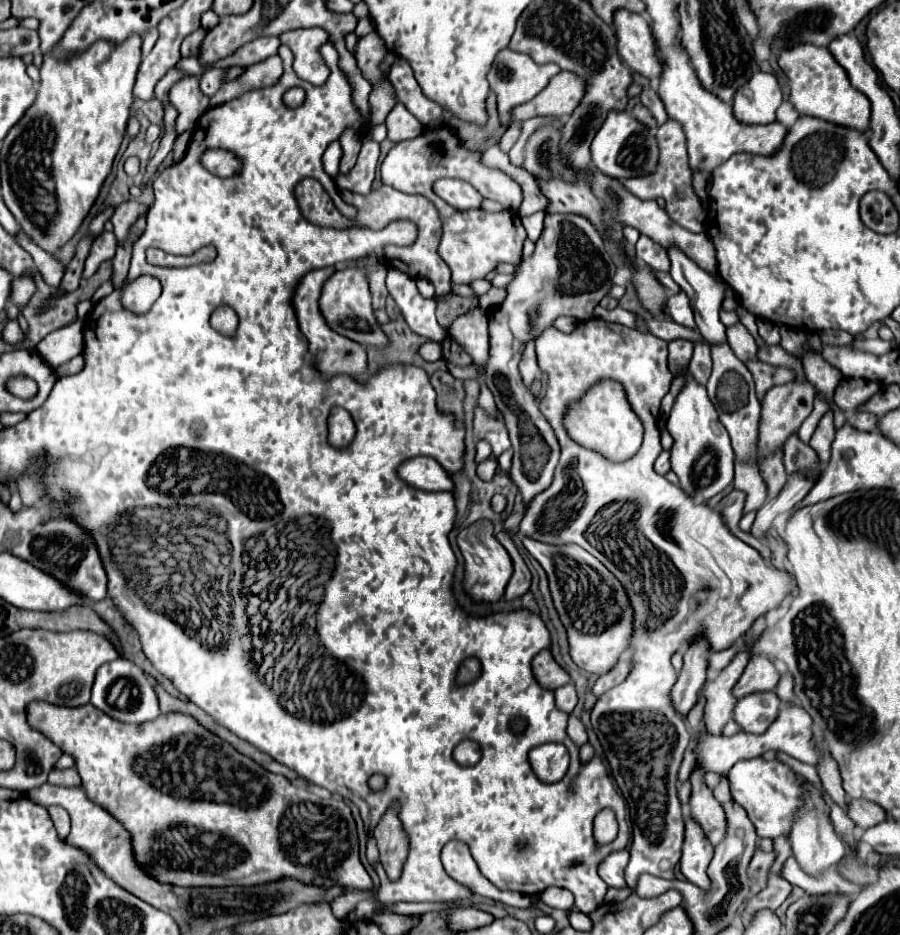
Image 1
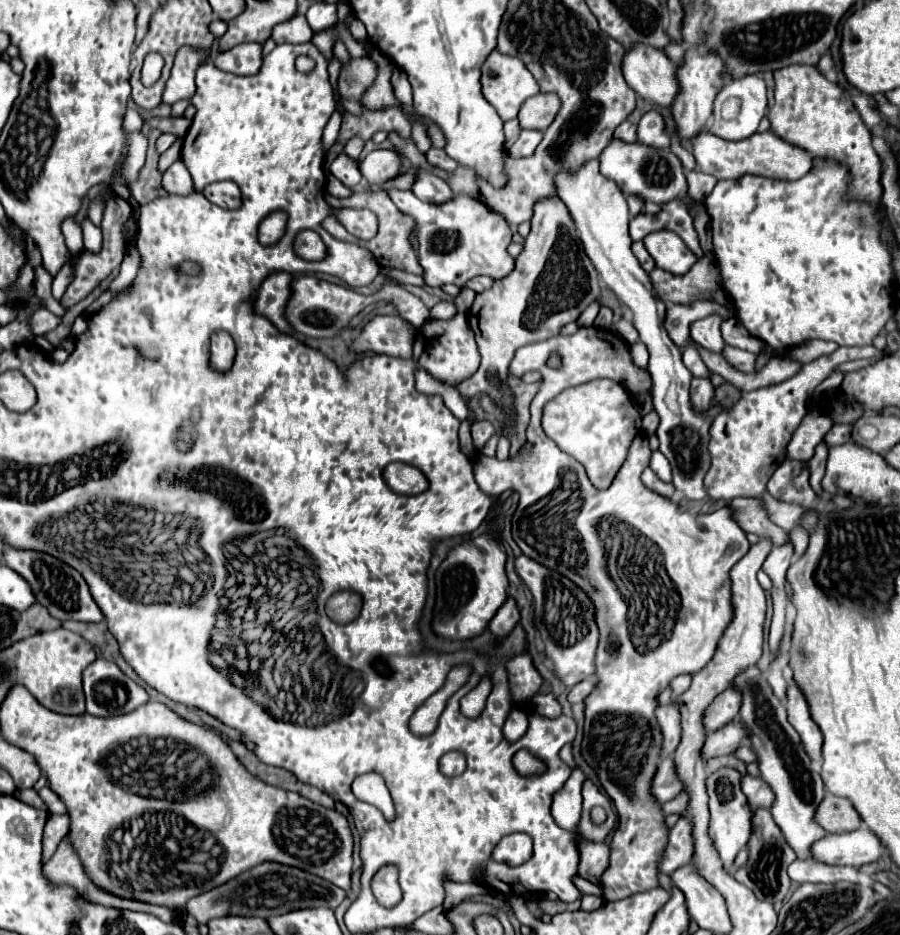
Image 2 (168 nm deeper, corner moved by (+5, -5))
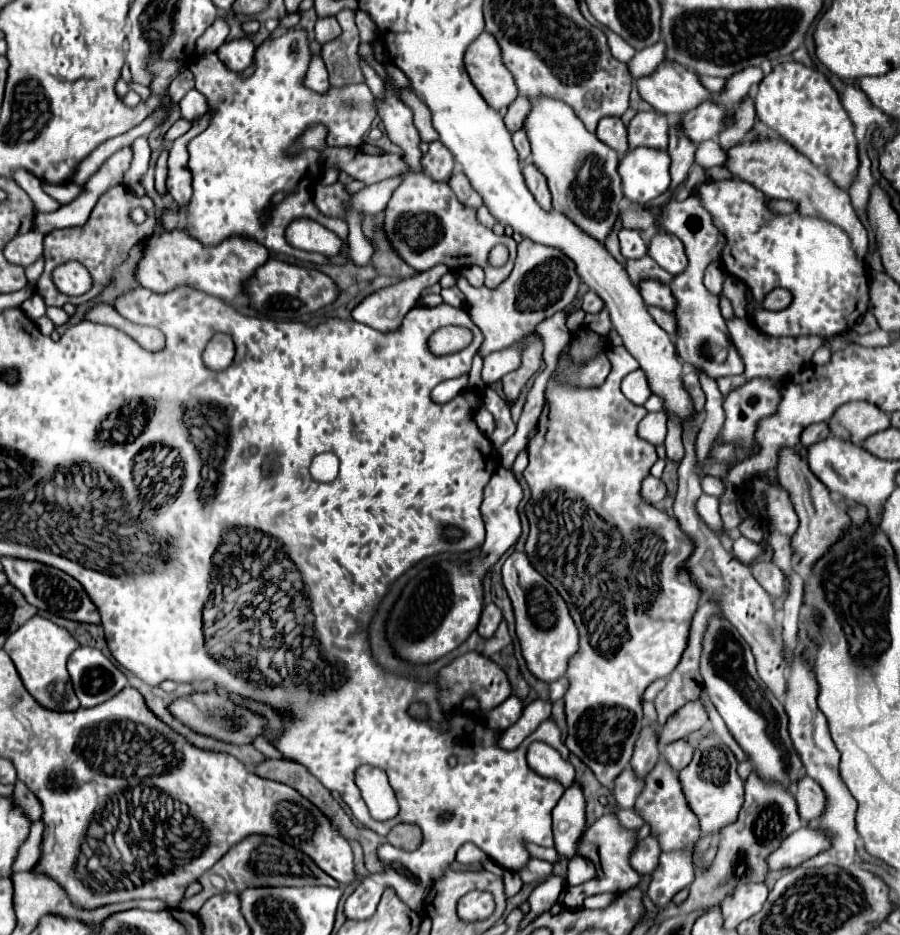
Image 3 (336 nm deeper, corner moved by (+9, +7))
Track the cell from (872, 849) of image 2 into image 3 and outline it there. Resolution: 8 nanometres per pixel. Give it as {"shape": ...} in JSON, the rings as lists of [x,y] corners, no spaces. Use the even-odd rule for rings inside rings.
{"shape":[[[800,828],[790,838],[770,854],[770,872],[772,870],[782,870],[782,868],[796,868],[804,860],[816,856],[822,850],[828,850],[830,846],[830,836],[822,830],[810,830],[810,828]]]}

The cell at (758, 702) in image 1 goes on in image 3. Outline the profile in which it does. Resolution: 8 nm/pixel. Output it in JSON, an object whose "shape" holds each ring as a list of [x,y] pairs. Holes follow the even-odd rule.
{"shape":[[[678,740],[678,742],[668,744],[662,750],[662,760],[666,760],[666,764],[672,770],[678,772],[678,770],[682,770],[682,768],[688,766],[688,762],[692,760],[692,752],[694,752],[694,748],[686,740]]]}

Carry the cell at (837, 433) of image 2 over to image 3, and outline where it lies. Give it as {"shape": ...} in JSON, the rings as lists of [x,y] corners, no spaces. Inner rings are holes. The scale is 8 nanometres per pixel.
{"shape":[[[820,422],[820,424],[810,424],[804,432],[802,432],[802,438],[800,438],[800,444],[802,446],[812,446],[814,442],[818,442],[818,440],[824,440],[826,436],[830,434],[830,430],[828,430],[828,422]]]}

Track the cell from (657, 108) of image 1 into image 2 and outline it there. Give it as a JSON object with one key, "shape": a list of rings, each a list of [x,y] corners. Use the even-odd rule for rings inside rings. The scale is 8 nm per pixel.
{"shape":[[[650,110],[642,116],[638,122],[638,140],[652,148],[668,148],[670,136],[664,128],[664,118],[658,114],[658,110]]]}

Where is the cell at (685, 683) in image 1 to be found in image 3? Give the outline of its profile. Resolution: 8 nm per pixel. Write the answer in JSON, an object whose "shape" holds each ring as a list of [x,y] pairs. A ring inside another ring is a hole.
{"shape":[[[646,726],[634,746],[634,756],[630,760],[630,766],[638,778],[644,778],[658,760],[660,760],[660,746],[658,746],[656,728]]]}

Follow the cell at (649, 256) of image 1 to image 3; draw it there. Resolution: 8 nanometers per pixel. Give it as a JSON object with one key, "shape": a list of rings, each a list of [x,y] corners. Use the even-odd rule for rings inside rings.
{"shape":[[[622,228],[618,232],[618,238],[620,238],[620,252],[622,252],[624,258],[642,258],[642,256],[646,256],[646,244],[644,244],[638,230]]]}

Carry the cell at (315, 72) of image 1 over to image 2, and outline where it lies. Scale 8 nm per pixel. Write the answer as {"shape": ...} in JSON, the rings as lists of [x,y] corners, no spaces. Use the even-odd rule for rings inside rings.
{"shape":[[[306,16],[292,18],[286,24],[278,24],[272,32],[272,40],[276,44],[304,44],[312,40],[312,28],[306,22]]]}

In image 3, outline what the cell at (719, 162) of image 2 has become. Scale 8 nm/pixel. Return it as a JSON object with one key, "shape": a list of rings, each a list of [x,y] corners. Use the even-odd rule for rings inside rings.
{"shape":[[[762,138],[756,142],[746,142],[730,148],[728,152],[728,164],[726,168],[740,180],[750,182],[754,188],[762,190],[768,198],[776,200],[792,200],[796,204],[796,212],[804,216],[814,216],[826,222],[836,224],[842,228],[854,246],[854,252],[860,260],[866,258],[868,252],[868,230],[856,216],[856,210],[850,204],[850,196],[846,190],[838,188],[824,170],[816,168],[810,160],[806,160],[800,152],[796,152],[788,142],[774,140],[774,138]]]}

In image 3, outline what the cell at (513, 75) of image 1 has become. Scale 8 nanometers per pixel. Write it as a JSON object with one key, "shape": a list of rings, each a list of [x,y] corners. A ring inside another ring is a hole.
{"shape":[[[482,32],[466,48],[464,66],[476,90],[494,110],[512,104],[512,100],[518,96],[516,82],[510,70],[502,64],[500,46],[492,34]]]}

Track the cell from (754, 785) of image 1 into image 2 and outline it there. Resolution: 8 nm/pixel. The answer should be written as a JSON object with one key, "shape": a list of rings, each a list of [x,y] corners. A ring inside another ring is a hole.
{"shape":[[[744,774],[740,786],[742,786],[742,792],[748,798],[748,804],[750,804],[752,814],[758,808],[770,808],[774,804],[774,792],[770,792],[770,786],[766,786],[766,782],[762,782],[760,776]]]}

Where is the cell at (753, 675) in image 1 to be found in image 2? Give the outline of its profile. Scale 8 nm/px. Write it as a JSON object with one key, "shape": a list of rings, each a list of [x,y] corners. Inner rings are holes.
{"shape":[[[728,688],[722,692],[708,708],[706,708],[706,718],[704,726],[708,732],[718,730],[720,726],[732,722],[738,716],[738,710],[742,706],[742,692],[738,688]]]}

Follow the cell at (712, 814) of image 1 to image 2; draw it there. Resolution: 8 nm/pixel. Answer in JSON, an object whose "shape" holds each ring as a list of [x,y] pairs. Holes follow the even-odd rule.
{"shape":[[[680,816],[680,820],[670,830],[670,842],[660,862],[660,872],[670,874],[676,868],[688,864],[692,856],[694,856],[694,836],[690,830],[690,822],[686,822],[686,818]]]}

